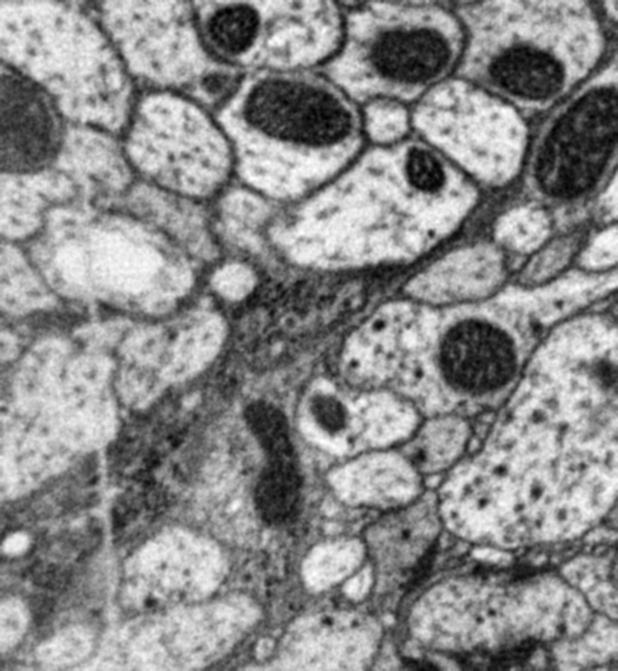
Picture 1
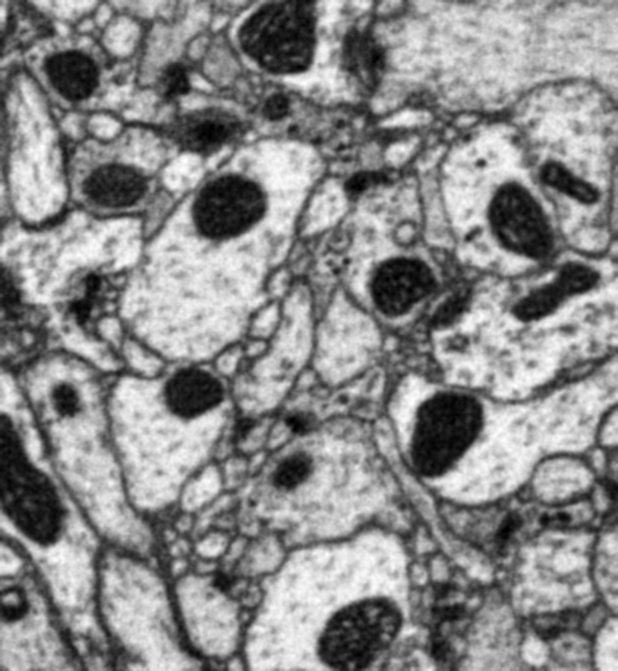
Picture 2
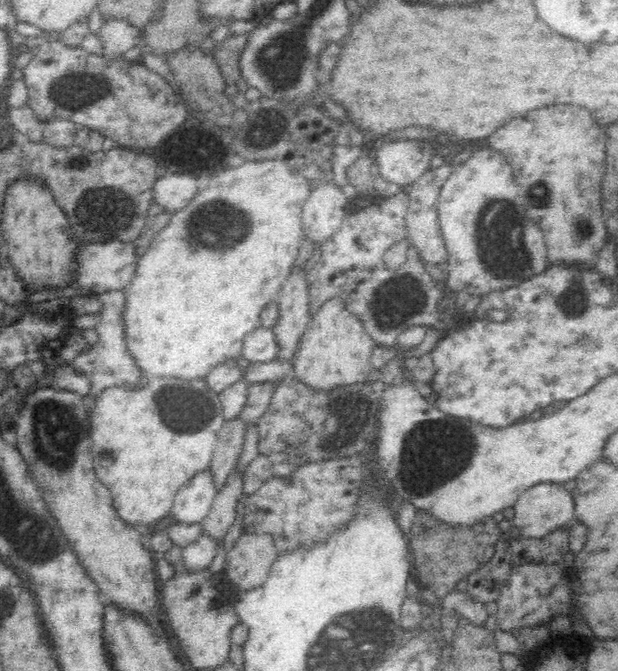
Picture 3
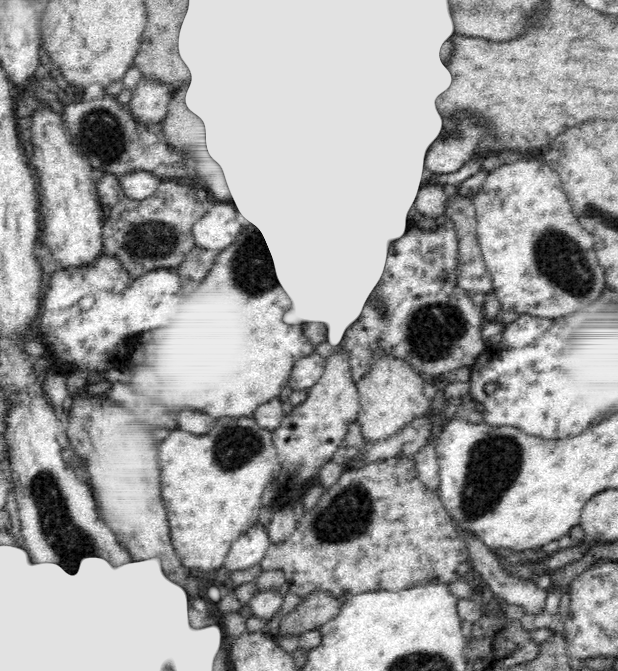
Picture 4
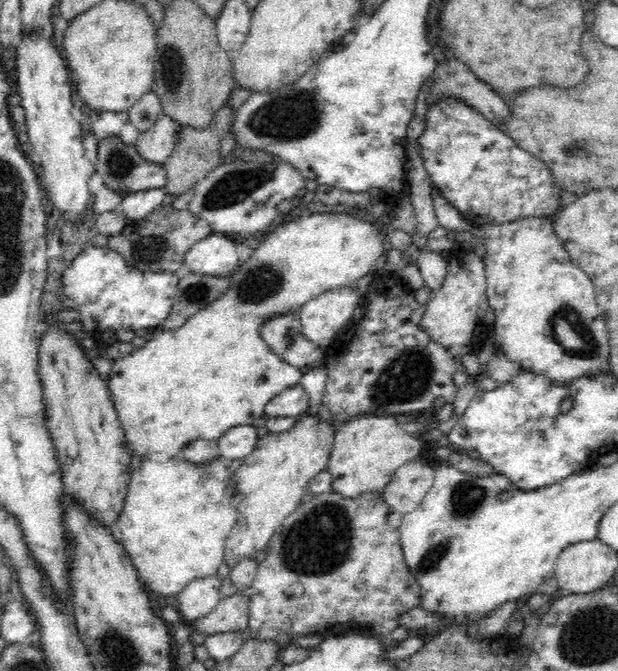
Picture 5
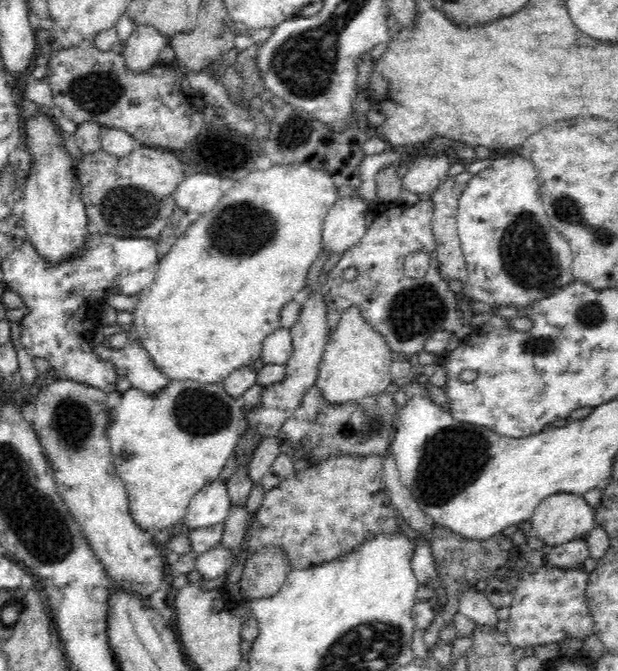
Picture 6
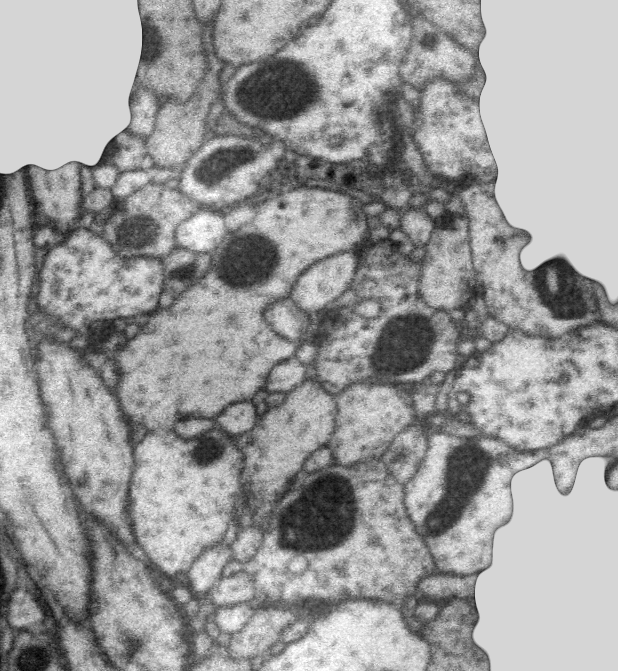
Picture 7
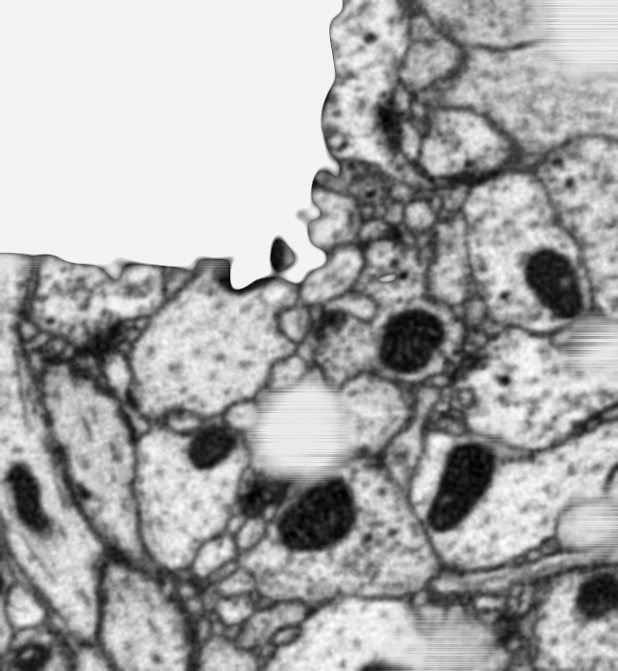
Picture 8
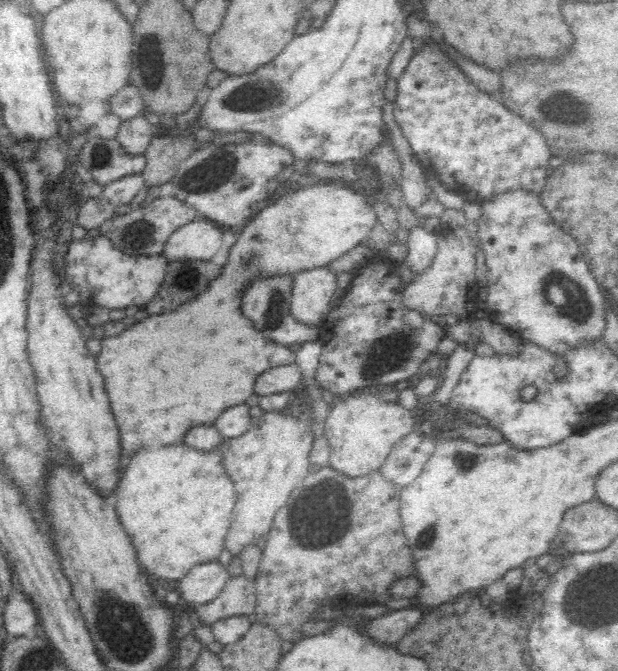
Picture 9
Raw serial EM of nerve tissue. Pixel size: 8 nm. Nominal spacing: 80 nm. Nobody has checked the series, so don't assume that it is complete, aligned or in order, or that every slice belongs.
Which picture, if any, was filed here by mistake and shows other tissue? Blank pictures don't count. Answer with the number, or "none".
1

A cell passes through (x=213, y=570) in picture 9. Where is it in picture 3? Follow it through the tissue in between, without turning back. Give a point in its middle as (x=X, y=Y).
(x=192, y=504)

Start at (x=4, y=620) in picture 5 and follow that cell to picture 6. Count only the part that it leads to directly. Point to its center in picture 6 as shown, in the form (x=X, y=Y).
(x=2, y=571)

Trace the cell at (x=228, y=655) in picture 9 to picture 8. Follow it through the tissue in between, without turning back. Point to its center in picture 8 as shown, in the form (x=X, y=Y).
(x=256, y=631)

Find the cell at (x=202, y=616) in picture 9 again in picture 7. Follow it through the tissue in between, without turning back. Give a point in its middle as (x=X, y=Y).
(x=239, y=588)

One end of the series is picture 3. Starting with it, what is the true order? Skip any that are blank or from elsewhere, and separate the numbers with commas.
3, 6, 2, 4, 8, 7, 5, 9

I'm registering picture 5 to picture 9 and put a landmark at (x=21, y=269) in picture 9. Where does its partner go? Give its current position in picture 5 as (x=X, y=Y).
(x=32, y=279)

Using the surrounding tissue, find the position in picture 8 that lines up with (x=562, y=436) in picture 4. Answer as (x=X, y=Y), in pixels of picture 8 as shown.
(x=539, y=448)

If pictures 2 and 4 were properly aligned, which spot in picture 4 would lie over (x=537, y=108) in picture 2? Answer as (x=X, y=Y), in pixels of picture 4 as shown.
(x=570, y=144)

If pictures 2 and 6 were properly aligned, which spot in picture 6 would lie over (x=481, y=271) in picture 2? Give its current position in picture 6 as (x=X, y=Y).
(x=491, y=306)

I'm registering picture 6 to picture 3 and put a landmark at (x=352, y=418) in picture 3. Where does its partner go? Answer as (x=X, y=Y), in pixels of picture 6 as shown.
(x=372, y=422)

